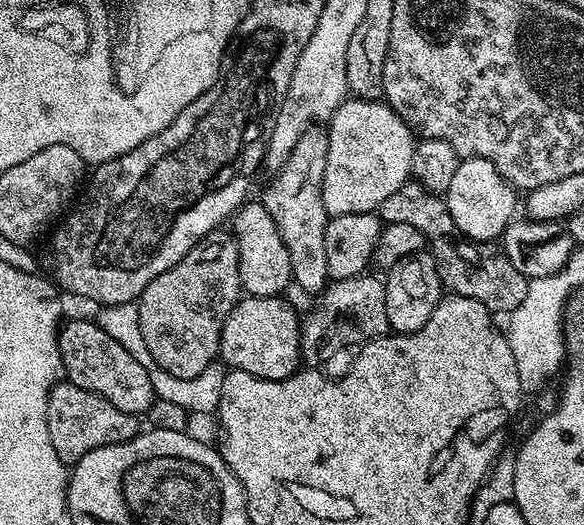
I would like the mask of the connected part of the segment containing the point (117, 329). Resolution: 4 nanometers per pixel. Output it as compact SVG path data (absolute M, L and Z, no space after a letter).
M127 302L103 306L99 312L95 316L95 321L101 328L105 329L105 332L109 333L109 336L112 336L113 340L116 340L117 344L121 344L149 372L149 378L153 381L156 397L172 401L173 404L179 404L181 407L185 407L190 413L214 413L218 409L221 398L221 387L224 383L225 376L222 367L219 369L218 365L212 364L209 368L201 372L200 376L190 377L188 379L172 376L157 364L153 356L150 355L149 348L145 345L145 338L141 333L139 308L136 303Z

